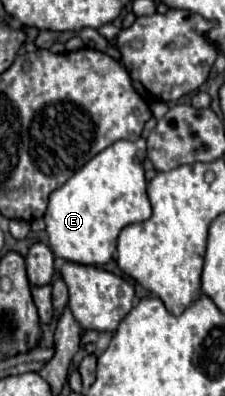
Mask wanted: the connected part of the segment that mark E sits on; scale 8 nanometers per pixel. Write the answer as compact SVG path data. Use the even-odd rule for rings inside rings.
M117 140L103 152L93 156L79 172L75 172L61 188L51 192L45 212L49 246L55 256L77 264L103 266L111 260L119 232L151 216L147 198L148 181L143 163L146 140Z

